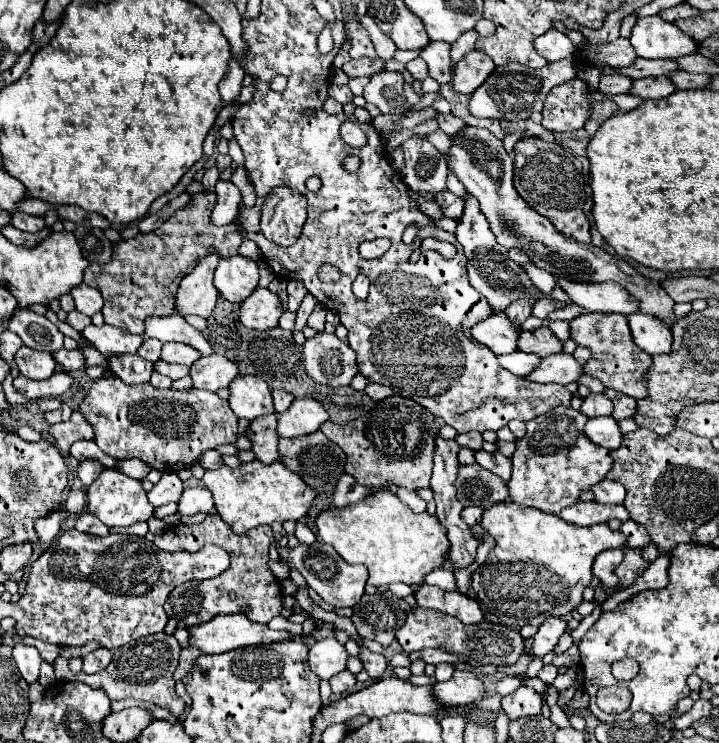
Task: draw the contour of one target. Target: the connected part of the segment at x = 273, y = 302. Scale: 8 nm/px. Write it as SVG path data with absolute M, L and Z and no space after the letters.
M257 288L243 304L239 320L253 330L271 330L277 326L283 314L283 304L269 288Z

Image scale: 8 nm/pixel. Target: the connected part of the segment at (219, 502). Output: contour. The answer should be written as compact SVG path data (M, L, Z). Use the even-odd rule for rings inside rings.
M259 460L241 464L237 468L219 466L217 470L205 472L203 484L213 494L217 514L237 534L245 534L247 530L263 524L303 520L315 498L313 488L309 488L295 472L289 472L279 460L269 466L261 464Z

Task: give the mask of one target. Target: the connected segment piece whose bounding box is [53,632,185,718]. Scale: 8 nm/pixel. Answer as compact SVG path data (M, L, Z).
M157 632L153 636L141 638L137 642L131 642L131 644L125 644L125 646L113 650L111 664L97 674L91 674L91 676L85 672L73 674L67 666L67 660L61 656L53 662L53 668L55 668L57 680L81 680L81 682L89 684L91 688L105 688L105 692L111 700L135 698L135 700L143 700L143 702L153 702L153 704L169 710L175 718L179 718L185 710L185 702L175 694L175 680L173 680L173 672L179 662L179 652L181 652L181 646L173 636L169 636L165 632Z

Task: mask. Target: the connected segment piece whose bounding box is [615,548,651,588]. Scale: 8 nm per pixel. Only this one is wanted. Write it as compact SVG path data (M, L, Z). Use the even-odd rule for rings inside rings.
M625 548L625 558L619 566L617 566L617 576L621 578L621 588L631 586L647 568L651 562L643 560L643 550L641 548ZM629 558L635 558L635 562L631 562Z

